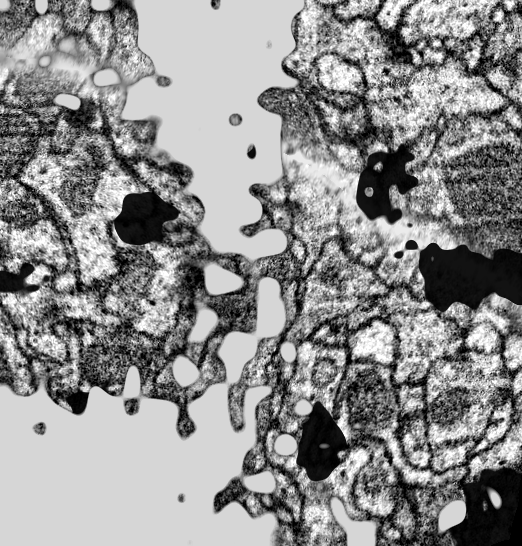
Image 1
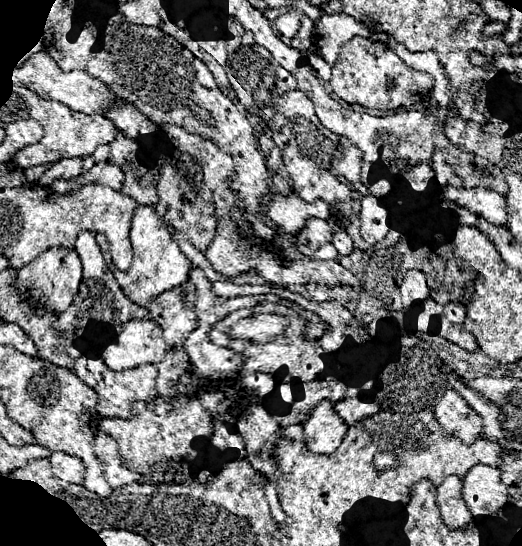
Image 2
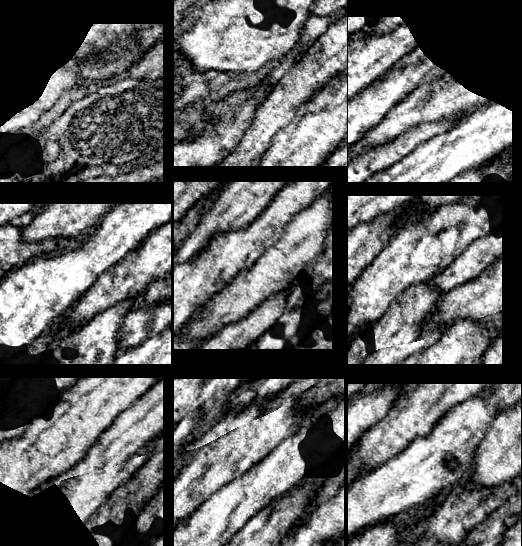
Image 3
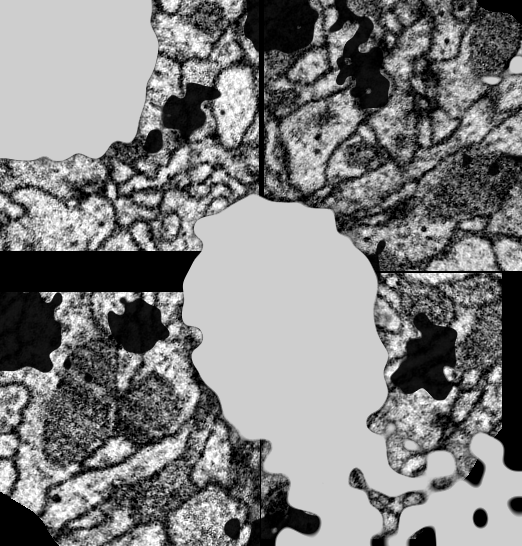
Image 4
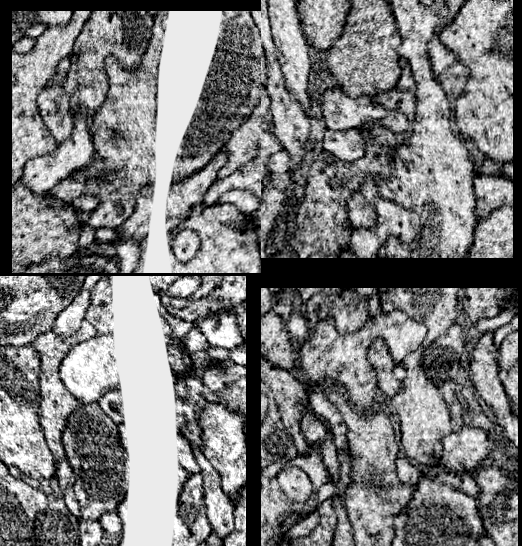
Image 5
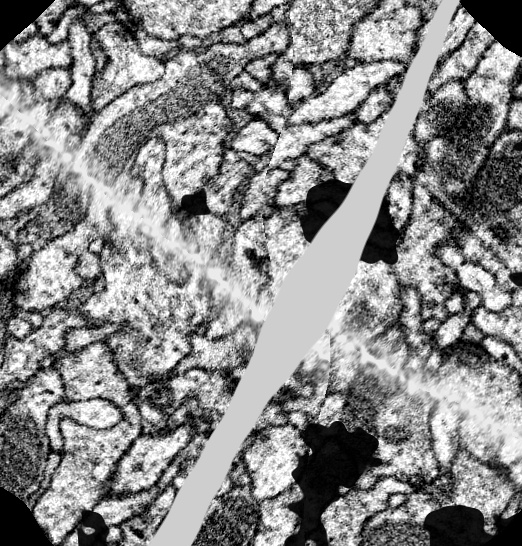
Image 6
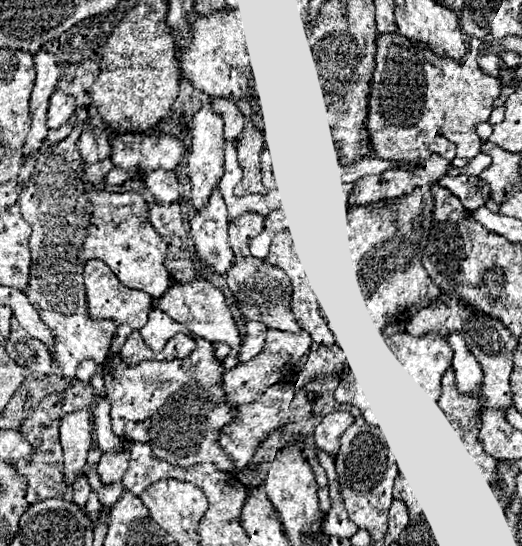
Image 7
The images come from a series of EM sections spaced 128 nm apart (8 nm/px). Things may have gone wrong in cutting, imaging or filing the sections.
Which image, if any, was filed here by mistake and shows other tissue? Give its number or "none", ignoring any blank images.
3

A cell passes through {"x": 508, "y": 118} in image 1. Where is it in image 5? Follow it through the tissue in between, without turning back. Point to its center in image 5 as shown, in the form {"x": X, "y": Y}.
{"x": 42, "y": 173}

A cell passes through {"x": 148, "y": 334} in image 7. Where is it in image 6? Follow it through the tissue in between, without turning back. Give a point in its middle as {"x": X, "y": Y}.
{"x": 157, "y": 317}

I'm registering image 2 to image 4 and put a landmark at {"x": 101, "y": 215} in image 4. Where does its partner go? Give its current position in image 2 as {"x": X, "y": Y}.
{"x": 270, "y": 456}

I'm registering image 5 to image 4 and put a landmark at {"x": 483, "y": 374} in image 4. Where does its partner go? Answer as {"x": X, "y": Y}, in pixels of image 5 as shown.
{"x": 506, "y": 344}

